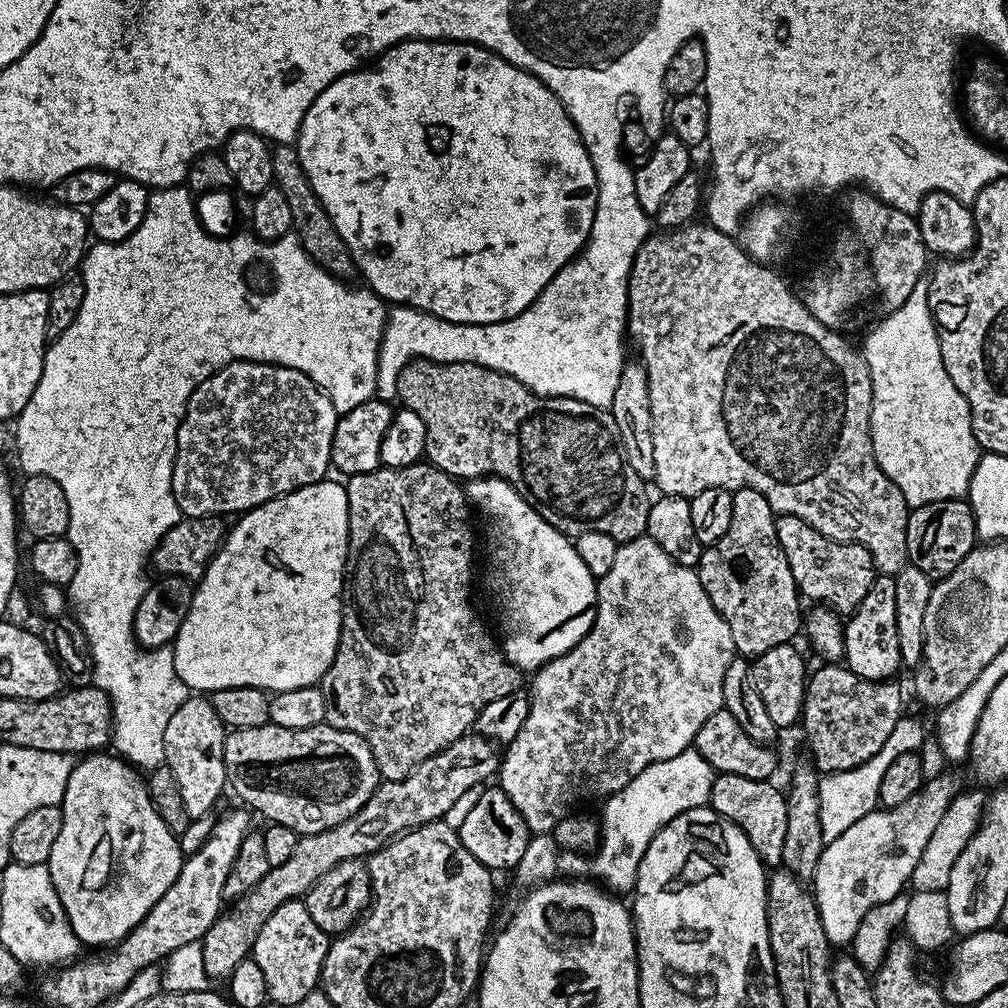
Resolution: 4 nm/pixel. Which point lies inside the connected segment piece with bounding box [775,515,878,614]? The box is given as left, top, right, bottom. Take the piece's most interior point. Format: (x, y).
(837, 575)

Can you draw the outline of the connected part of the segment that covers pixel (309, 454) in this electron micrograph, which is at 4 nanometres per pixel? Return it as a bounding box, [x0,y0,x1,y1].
[172,360,338,517]

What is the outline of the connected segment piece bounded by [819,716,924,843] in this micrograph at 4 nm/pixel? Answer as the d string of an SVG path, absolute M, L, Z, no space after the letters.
M903 716L894 728L889 738L886 738L885 745L878 754L868 759L862 766L854 770L831 772L823 775L819 782L819 822L822 823L822 832L825 843L838 838L843 831L858 822L859 818L866 813L875 811L879 805L878 787L882 777L886 774L887 767L898 758L899 754L919 751L924 742L924 728L920 721Z

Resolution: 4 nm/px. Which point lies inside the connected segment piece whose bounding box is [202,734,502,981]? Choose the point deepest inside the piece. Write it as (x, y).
(397, 806)

